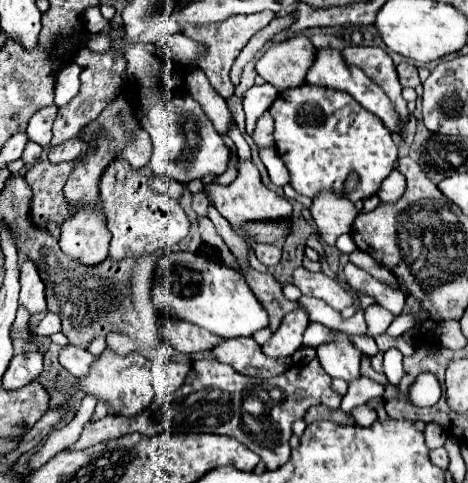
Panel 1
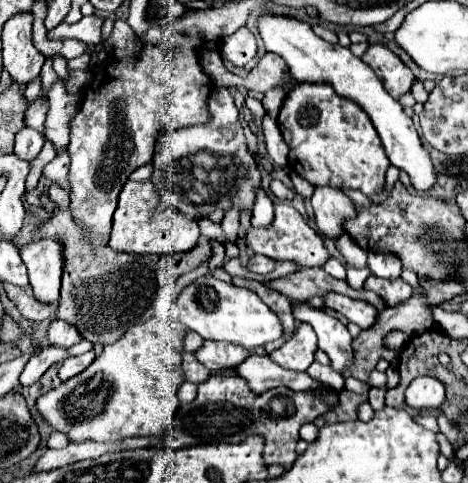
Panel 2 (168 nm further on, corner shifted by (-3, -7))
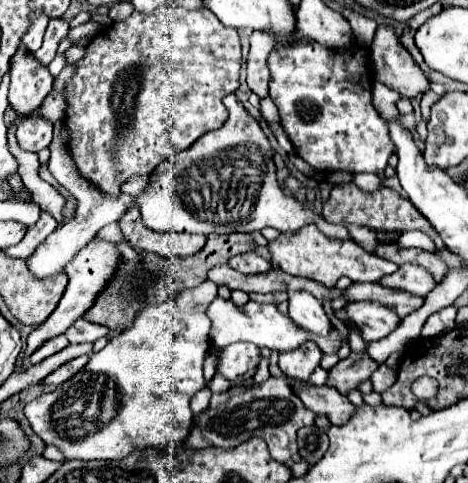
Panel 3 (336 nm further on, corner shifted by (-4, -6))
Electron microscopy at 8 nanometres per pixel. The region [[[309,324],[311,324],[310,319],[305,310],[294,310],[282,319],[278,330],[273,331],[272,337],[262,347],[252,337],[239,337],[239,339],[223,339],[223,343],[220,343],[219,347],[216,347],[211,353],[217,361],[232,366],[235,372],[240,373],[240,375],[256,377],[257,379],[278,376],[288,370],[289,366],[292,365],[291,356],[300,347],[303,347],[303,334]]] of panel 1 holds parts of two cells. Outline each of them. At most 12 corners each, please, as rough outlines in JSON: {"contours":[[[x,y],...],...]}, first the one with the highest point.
{"contours":[[[290,312],[262,347],[270,358],[290,359],[303,347],[310,319]],[[252,337],[223,339],[211,352],[243,376],[267,379],[290,359],[270,358]]]}

